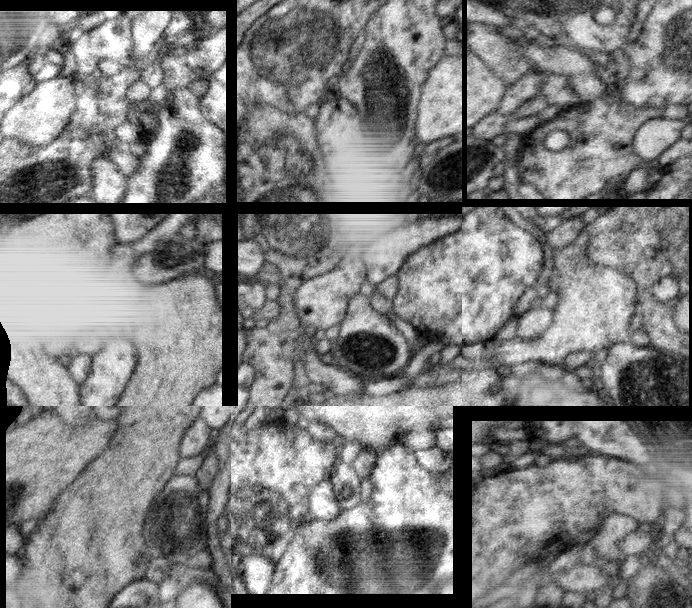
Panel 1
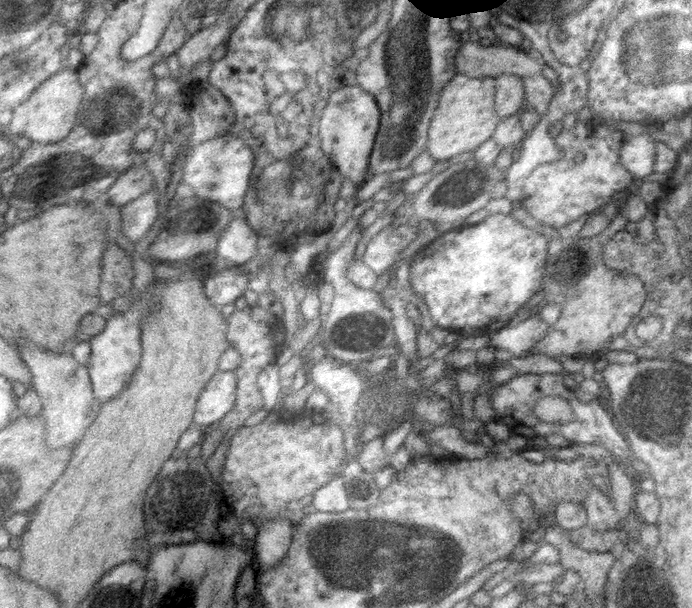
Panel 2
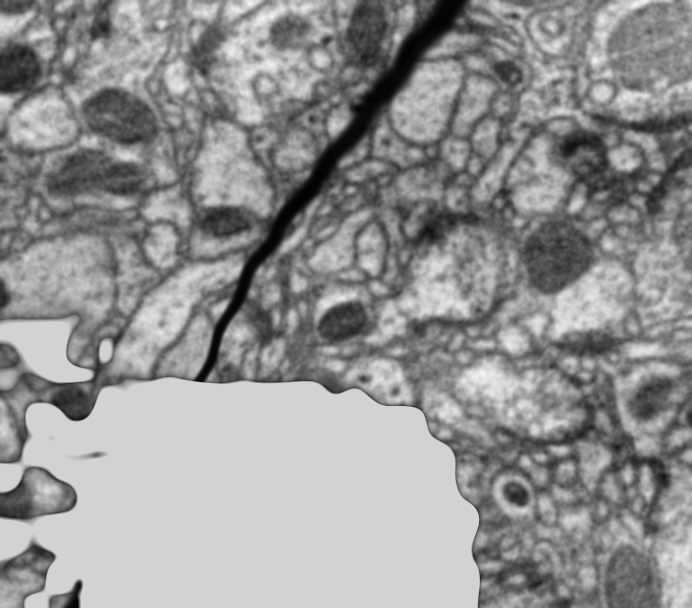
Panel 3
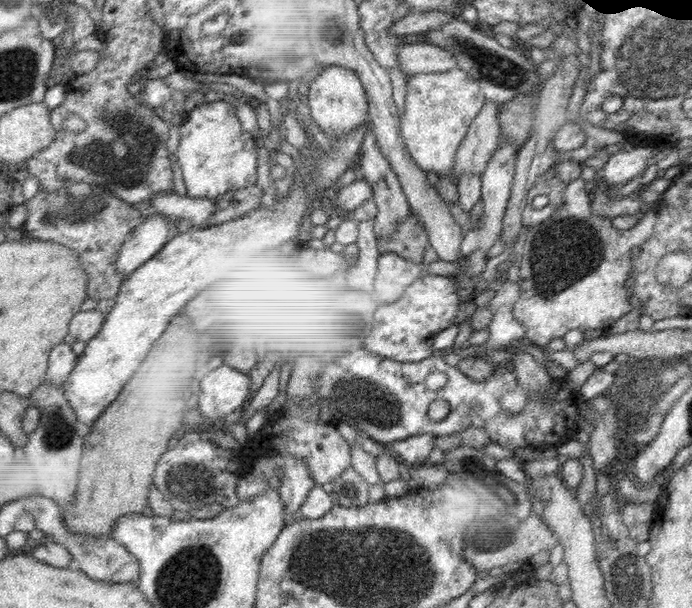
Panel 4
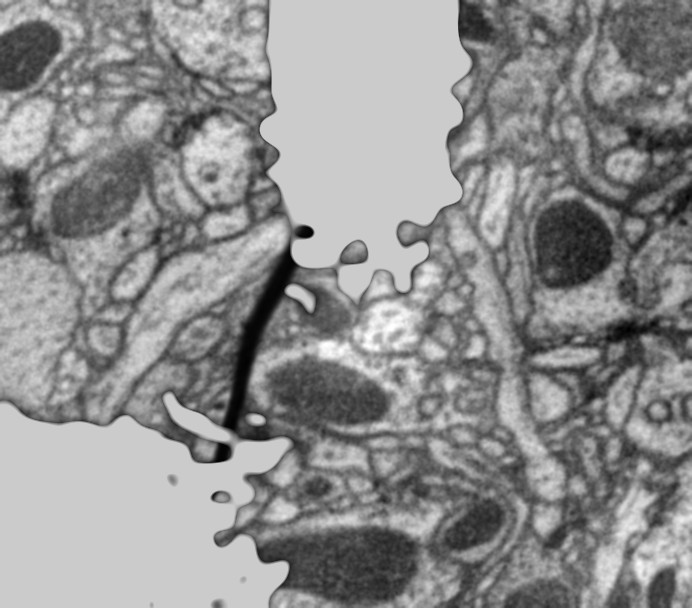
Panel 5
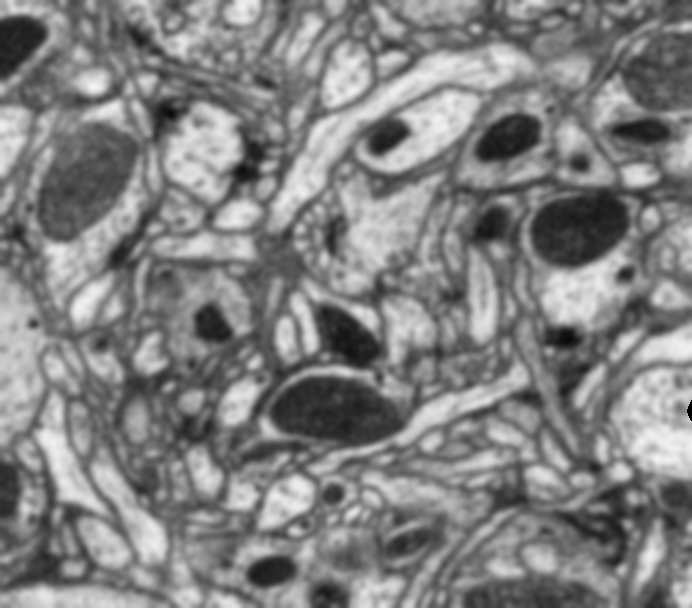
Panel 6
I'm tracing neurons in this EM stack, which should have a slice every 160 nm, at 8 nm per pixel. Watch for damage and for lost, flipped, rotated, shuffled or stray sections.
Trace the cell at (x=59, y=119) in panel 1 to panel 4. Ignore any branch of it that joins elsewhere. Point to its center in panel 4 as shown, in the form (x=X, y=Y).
(x=26, y=130)

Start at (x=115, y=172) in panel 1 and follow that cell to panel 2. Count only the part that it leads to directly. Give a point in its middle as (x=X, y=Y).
(x=133, y=182)

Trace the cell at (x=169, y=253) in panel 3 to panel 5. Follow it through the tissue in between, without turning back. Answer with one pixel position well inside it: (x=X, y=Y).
(x=133, y=276)

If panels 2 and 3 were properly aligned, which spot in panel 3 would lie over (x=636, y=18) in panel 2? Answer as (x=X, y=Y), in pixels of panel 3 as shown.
(x=638, y=14)

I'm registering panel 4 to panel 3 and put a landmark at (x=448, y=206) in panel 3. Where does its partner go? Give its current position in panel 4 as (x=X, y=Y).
(x=463, y=231)

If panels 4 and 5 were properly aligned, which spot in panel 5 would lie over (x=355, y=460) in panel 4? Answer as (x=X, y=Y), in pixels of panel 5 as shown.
(x=335, y=457)

